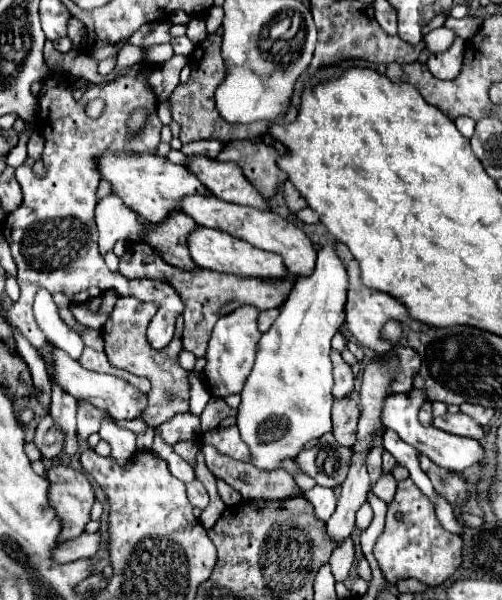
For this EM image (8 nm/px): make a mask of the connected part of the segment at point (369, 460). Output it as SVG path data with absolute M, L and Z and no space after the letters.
M372 447L370 453L366 455L366 469L368 469L368 475L370 475L370 481L372 485L378 481L378 477L382 475L382 449L380 447Z

